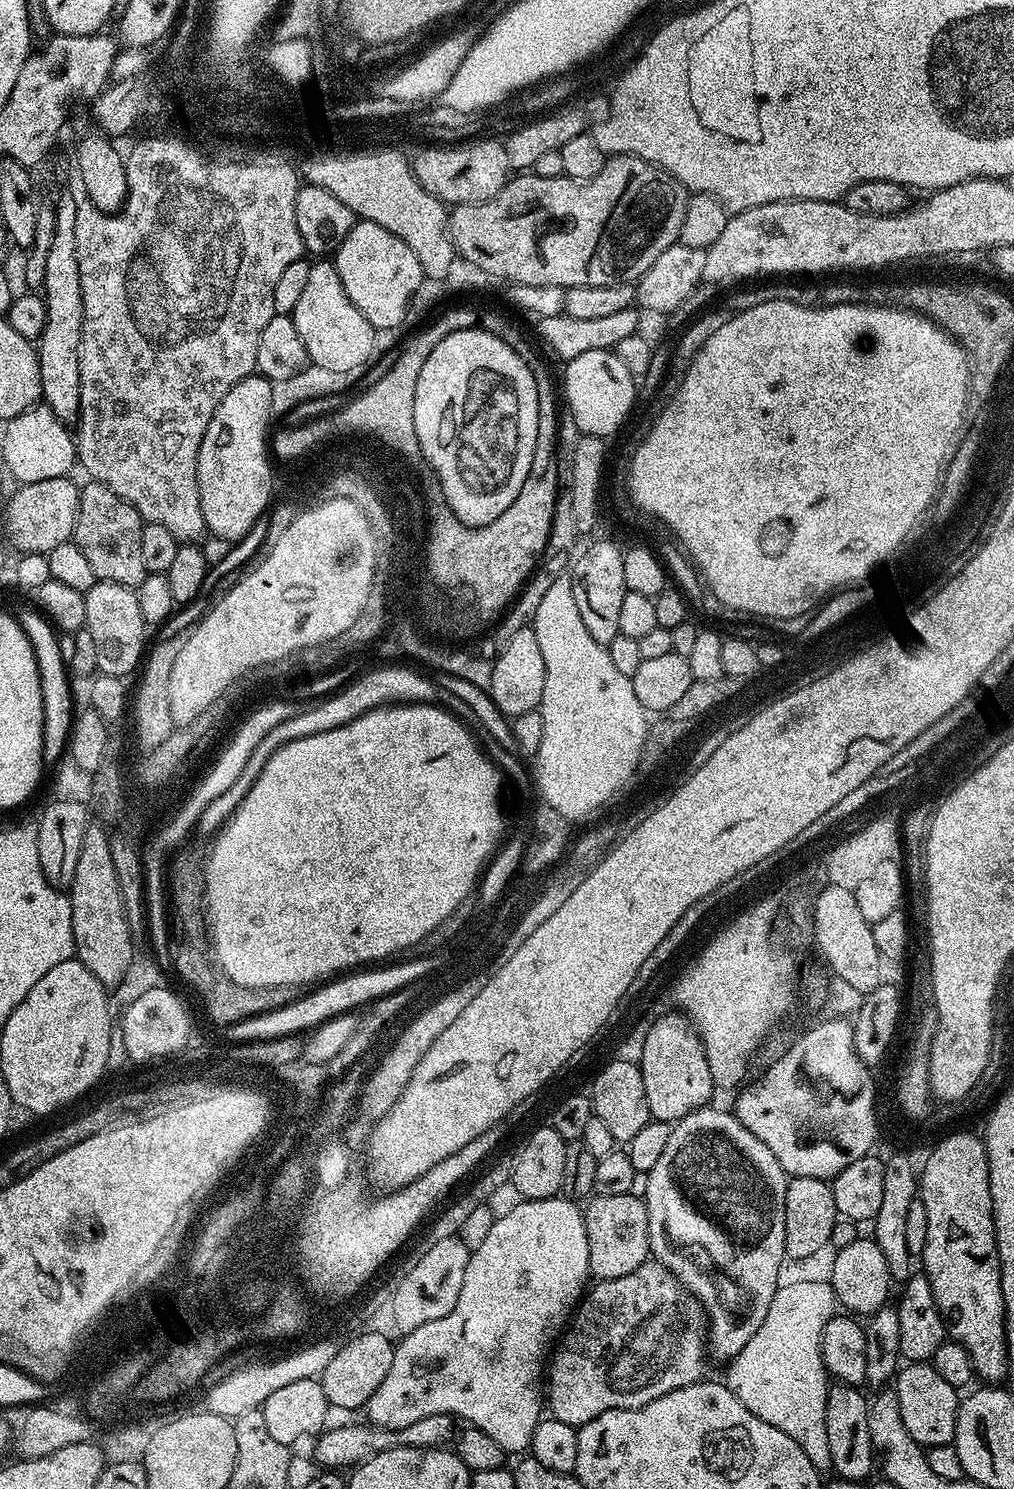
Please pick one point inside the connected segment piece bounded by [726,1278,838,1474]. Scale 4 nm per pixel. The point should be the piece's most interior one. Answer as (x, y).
(779, 1376)

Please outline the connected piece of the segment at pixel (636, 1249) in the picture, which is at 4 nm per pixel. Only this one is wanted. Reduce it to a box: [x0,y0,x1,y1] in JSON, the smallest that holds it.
[584,1194,650,1280]

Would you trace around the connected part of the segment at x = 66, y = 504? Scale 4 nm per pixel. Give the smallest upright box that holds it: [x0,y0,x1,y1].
[7,476,80,554]

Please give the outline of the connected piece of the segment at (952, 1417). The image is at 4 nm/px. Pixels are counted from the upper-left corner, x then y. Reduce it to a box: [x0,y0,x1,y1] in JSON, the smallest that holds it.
[894,1362,961,1449]

